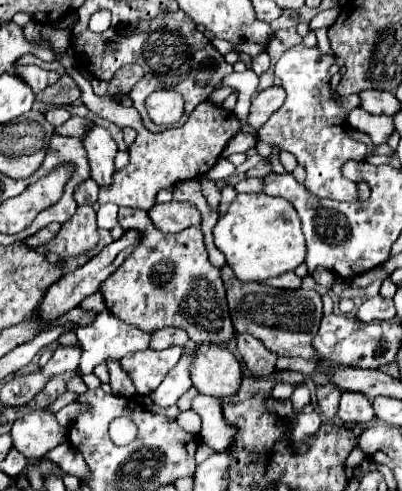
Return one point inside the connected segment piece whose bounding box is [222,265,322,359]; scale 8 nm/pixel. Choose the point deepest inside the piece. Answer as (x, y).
(285, 320)

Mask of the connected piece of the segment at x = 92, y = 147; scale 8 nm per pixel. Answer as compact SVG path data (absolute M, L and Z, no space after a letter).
M92 125L82 137L84 149L88 151L88 163L92 171L92 179L98 185L108 185L112 181L114 171L114 155L118 151L108 129L100 125Z

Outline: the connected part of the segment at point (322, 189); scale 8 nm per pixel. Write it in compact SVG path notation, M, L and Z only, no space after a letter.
M298 43L290 47L278 59L274 71L276 77L282 79L282 87L286 89L288 97L284 105L260 127L258 135L264 143L290 151L298 165L306 169L304 187L316 195L336 201L354 201L356 199L356 185L354 181L344 179L342 165L346 161L362 161L366 157L366 143L356 141L348 135L348 113L360 107L358 95L348 97L334 97L330 89L330 67L334 65L334 55L322 53L316 47L306 47Z

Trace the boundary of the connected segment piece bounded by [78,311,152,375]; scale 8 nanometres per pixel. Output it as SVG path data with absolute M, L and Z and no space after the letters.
M110 311L98 313L90 325L78 329L78 339L84 347L80 369L82 373L92 373L98 363L106 363L108 359L122 359L130 351L148 349L152 333L140 331L120 319L116 319Z

